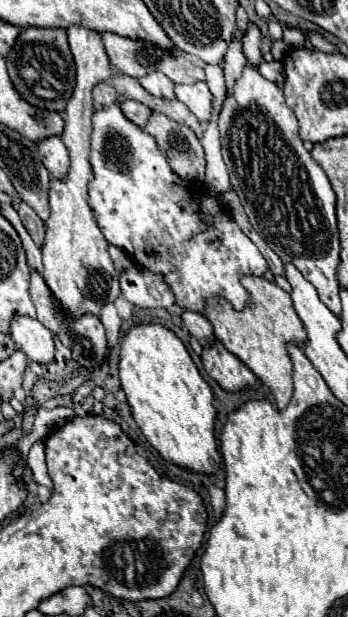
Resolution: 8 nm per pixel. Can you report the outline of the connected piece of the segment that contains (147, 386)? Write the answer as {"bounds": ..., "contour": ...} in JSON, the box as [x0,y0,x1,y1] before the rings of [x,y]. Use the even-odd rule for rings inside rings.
{"bounds":[119,322,221,472],"contour":[[[155,322],[133,326],[121,342],[119,378],[137,426],[165,460],[195,472],[217,472],[221,456],[215,442],[213,392],[173,330]]]}

